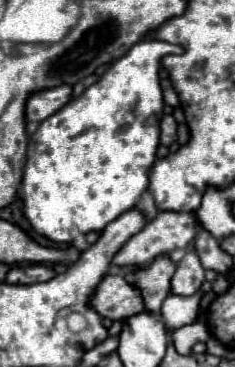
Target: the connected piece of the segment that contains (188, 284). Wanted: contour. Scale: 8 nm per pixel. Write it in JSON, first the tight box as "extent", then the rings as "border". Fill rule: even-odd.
{"extent":[171,250,205,296],"border":[[[191,250],[177,262],[177,270],[171,278],[171,292],[179,296],[191,296],[201,288],[203,282],[205,282],[205,268],[201,266],[197,252]]]}

